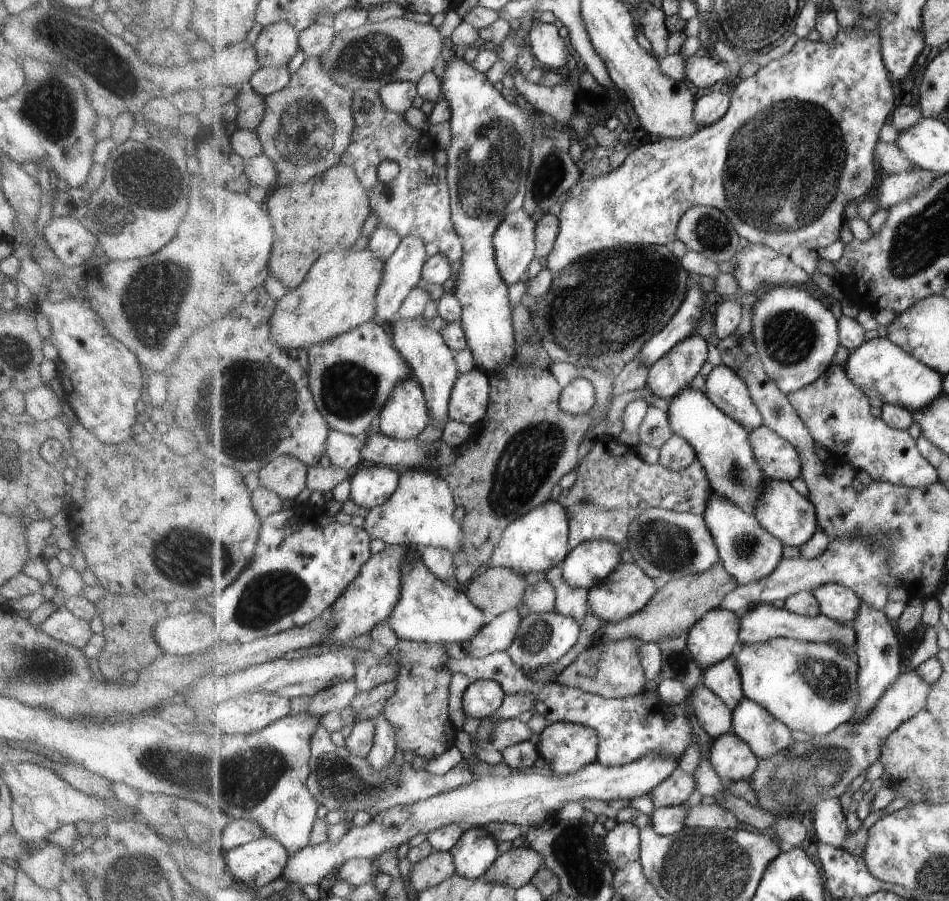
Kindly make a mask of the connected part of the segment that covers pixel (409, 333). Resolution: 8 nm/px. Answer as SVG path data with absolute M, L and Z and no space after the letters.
M415 318L402 319L392 324L394 330L393 342L396 342L397 348L412 367L413 377L424 390L432 415L430 424L444 426L450 420L448 413L450 397L456 385L456 380L459 380L460 373L457 370L457 362L453 358L455 351L445 342L439 331L427 328L423 322L423 318Z

